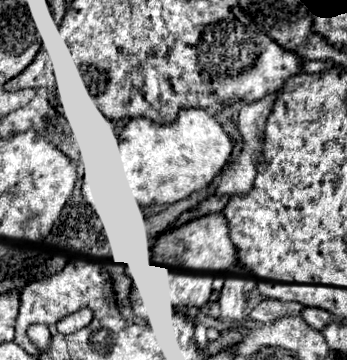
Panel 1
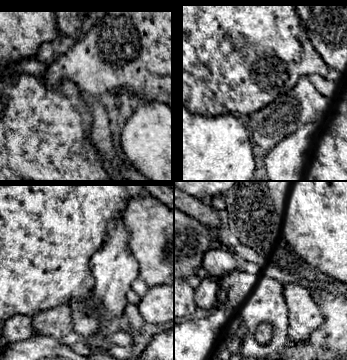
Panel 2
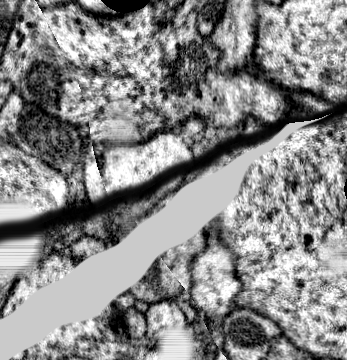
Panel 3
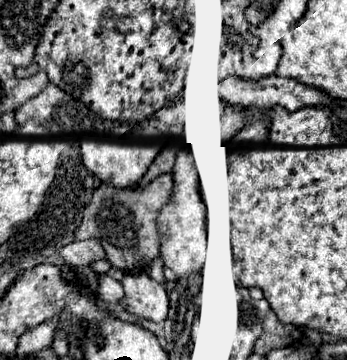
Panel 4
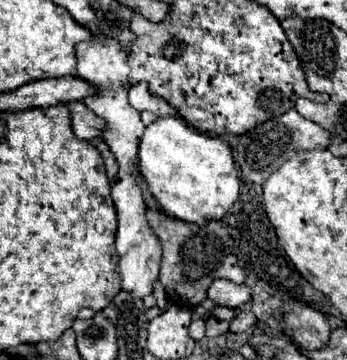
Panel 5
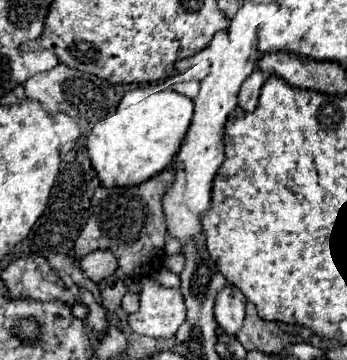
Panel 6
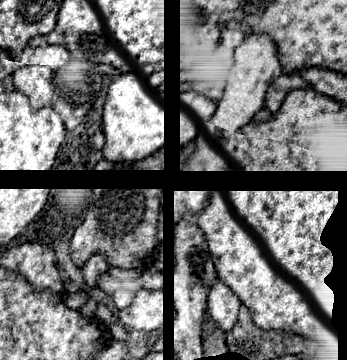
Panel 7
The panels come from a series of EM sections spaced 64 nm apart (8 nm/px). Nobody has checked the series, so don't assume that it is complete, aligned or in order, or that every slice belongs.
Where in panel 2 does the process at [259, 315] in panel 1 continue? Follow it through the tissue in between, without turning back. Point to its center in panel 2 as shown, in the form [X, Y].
[55, 323]

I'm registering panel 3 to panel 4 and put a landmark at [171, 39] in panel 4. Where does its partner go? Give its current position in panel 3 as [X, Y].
[154, 75]

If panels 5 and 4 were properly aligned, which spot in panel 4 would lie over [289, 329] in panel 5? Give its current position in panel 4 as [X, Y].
[24, 283]

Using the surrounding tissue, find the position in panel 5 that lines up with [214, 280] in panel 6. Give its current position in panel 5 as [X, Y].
[117, 313]

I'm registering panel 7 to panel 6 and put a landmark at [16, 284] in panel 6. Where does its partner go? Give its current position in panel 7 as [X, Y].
[10, 278]

